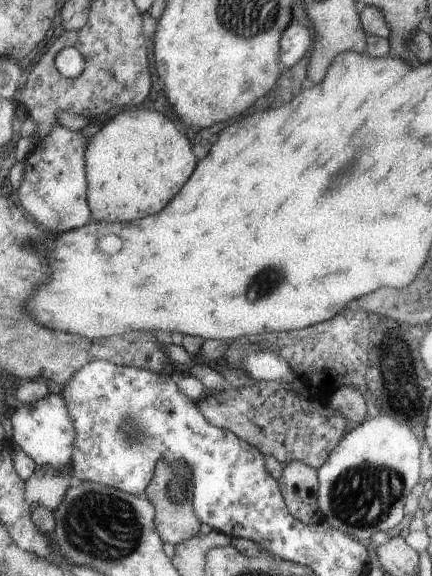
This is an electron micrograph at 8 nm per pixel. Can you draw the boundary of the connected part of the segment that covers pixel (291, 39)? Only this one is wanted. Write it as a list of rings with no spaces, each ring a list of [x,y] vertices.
[[[297,22],[287,25],[287,31],[283,31],[283,39],[279,39],[279,63],[282,71],[295,65],[302,55],[312,46],[312,34],[309,27]]]

